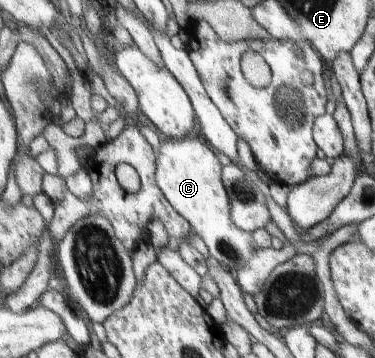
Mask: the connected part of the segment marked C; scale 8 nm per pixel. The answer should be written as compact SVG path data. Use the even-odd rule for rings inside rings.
M193 135L185 139L167 139L164 144L160 144L158 151L155 178L172 206L190 222L194 232L202 238L209 249L209 254L217 258L231 274L237 276L239 272L246 270L251 265L258 248L254 243L252 232L233 221L231 196L223 179L224 166L219 156L212 150L212 146L201 136Z

